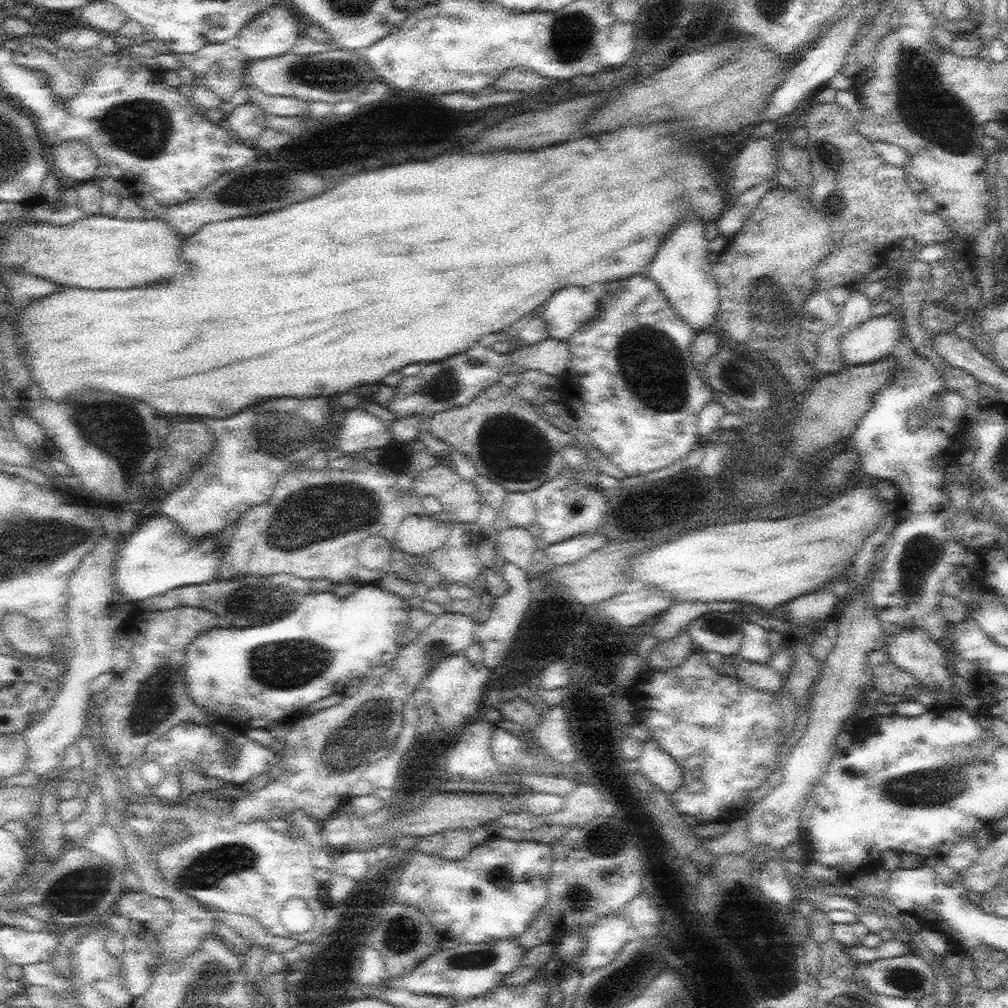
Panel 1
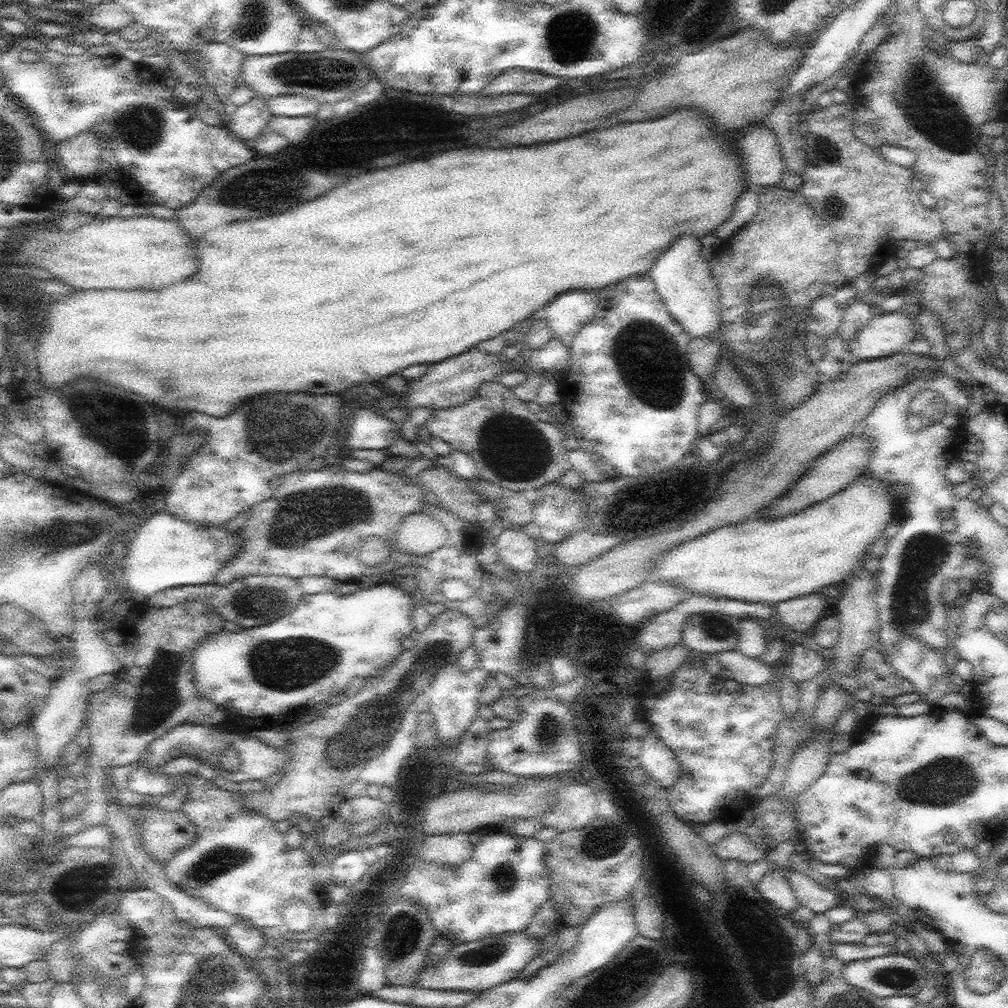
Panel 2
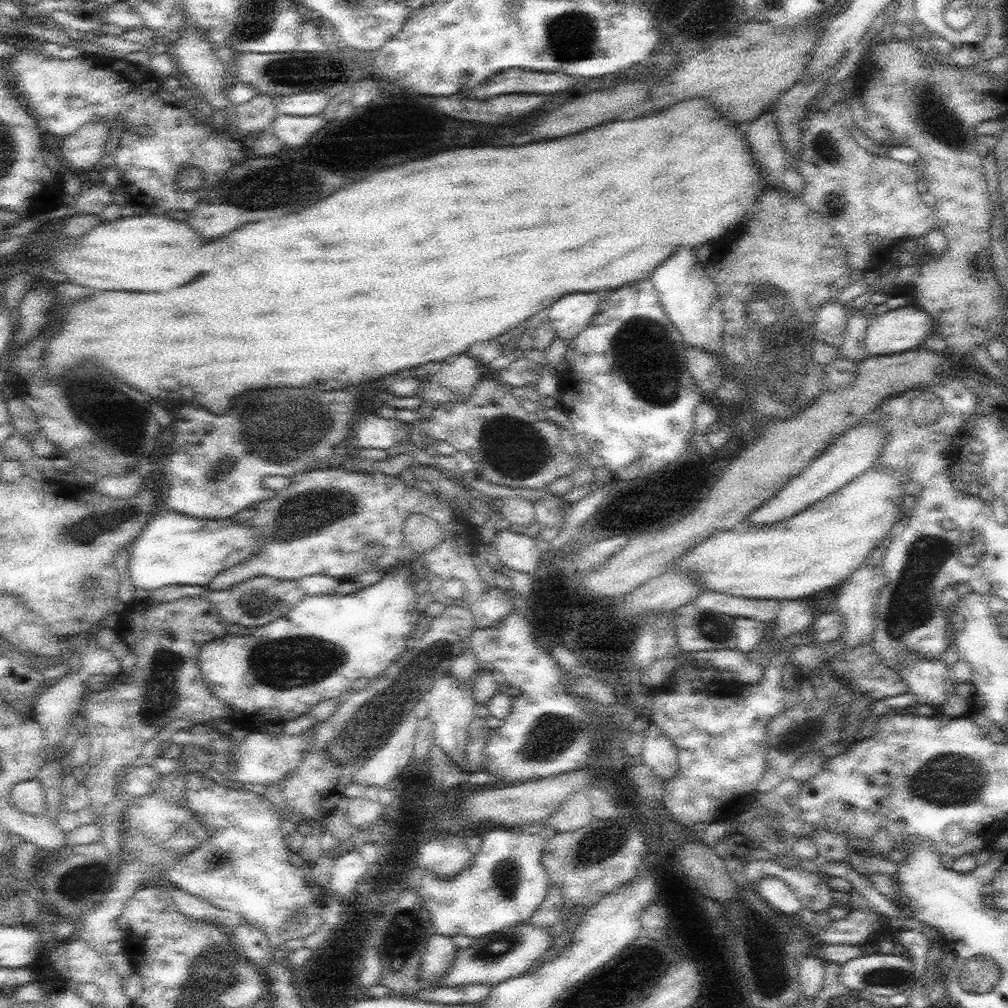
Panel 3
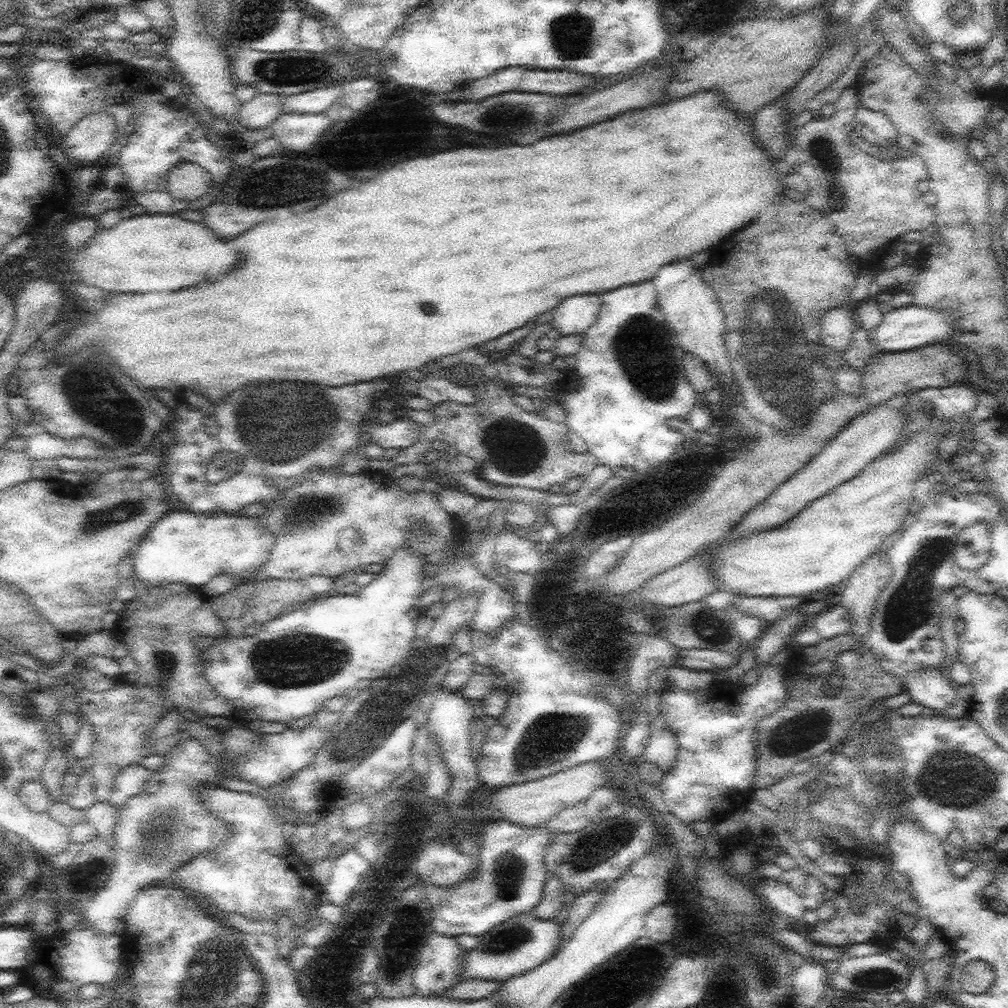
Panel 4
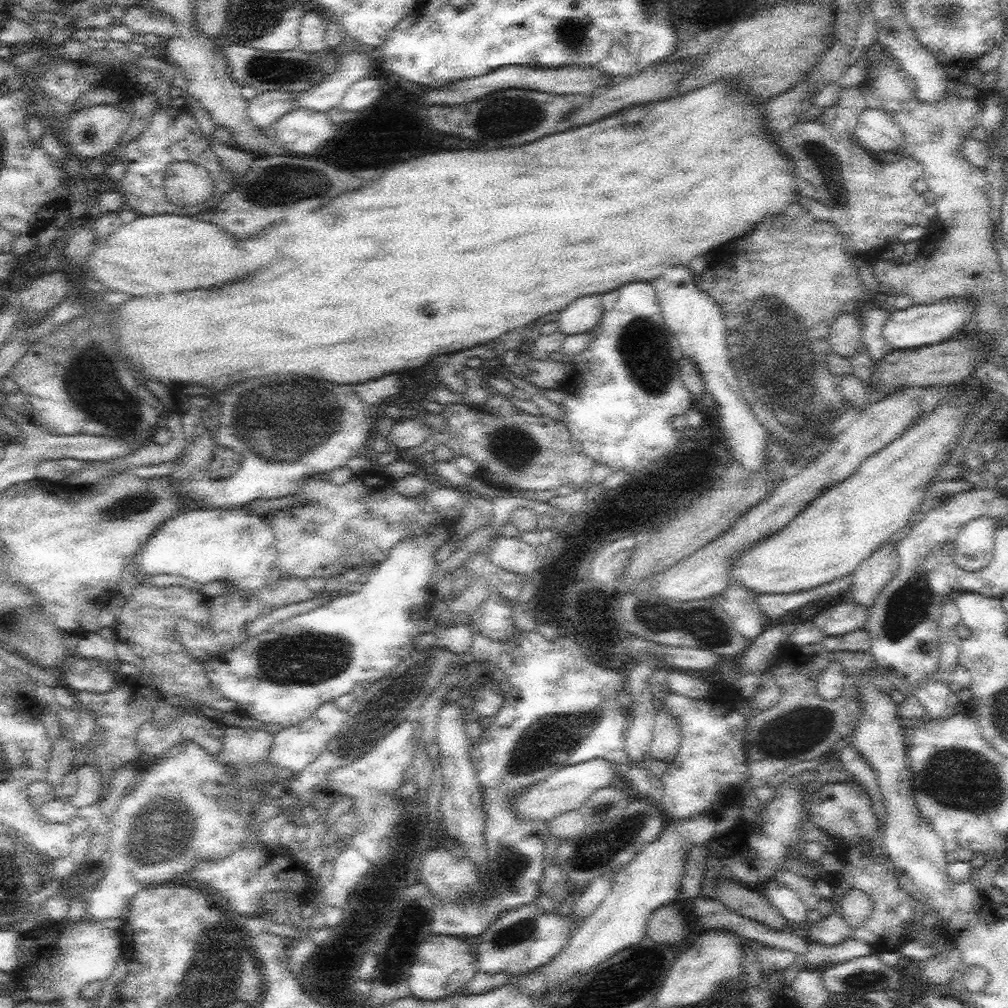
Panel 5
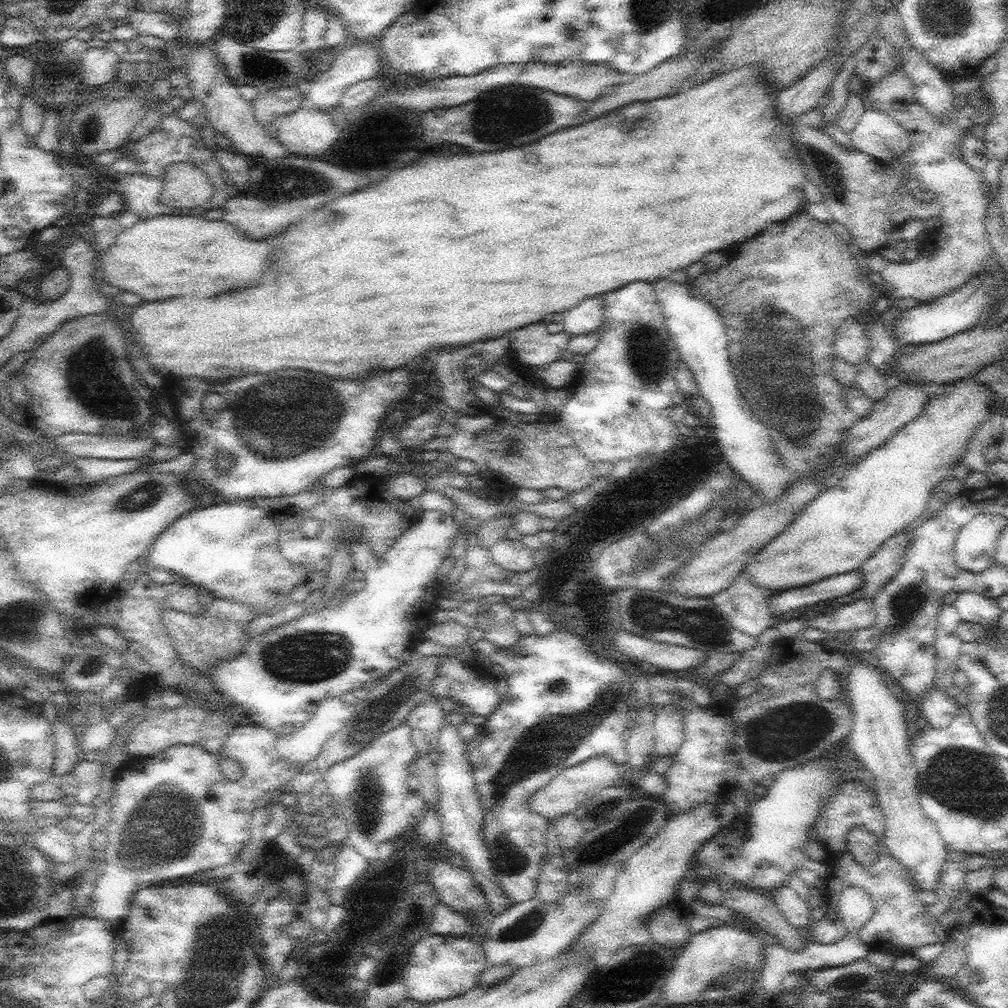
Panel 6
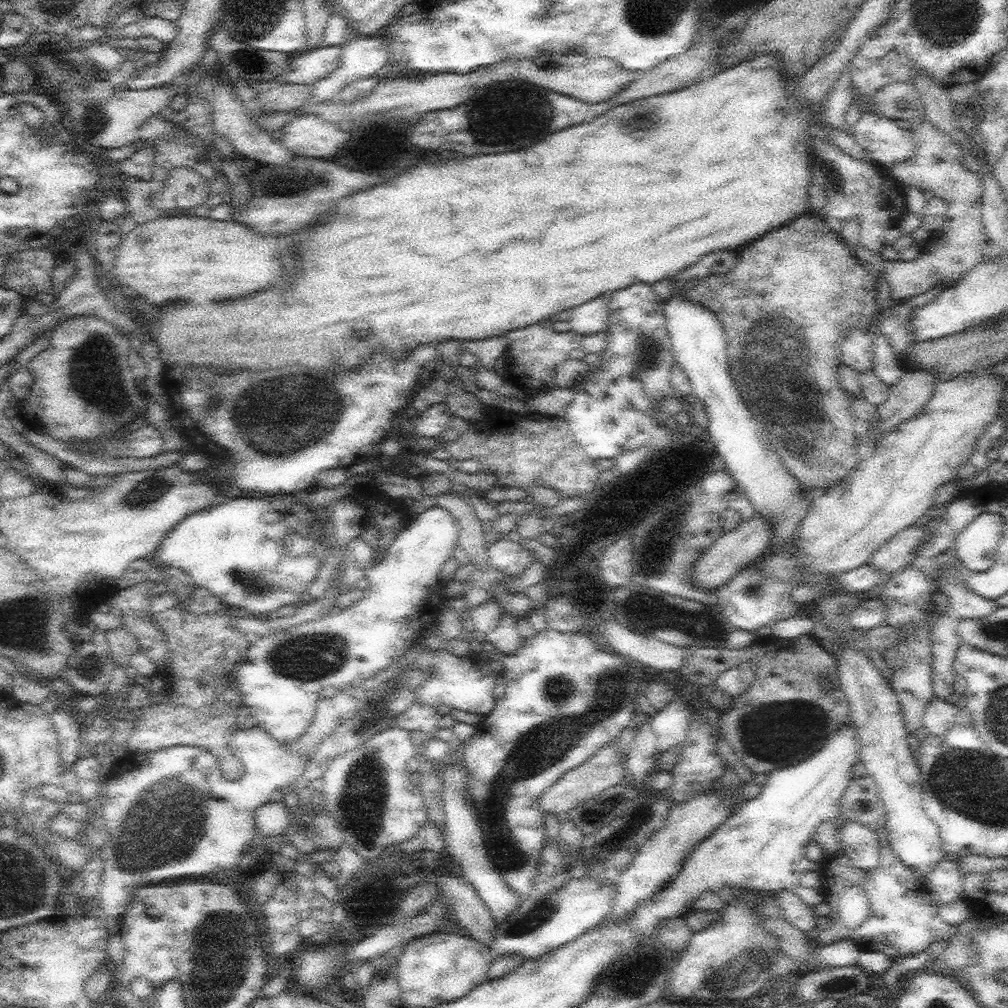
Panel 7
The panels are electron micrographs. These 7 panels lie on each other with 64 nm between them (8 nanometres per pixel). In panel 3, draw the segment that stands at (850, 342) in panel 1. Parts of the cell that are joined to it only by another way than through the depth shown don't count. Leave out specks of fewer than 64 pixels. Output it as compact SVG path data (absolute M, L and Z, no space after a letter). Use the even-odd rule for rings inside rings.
M903 306L903 308L895 308L895 310L879 310L877 316L873 320L869 320L869 326L865 330L865 354L867 358L871 356L891 356L891 354L903 354L905 350L915 350L919 344L923 344L925 336L933 330L933 326L937 328L935 318L931 318L929 314L925 314L923 310L919 310L917 306Z

